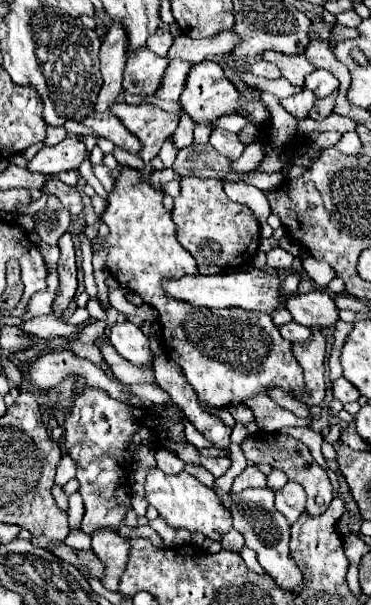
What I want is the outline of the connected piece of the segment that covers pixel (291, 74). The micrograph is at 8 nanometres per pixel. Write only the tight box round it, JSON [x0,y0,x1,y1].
[261,50,315,86]

